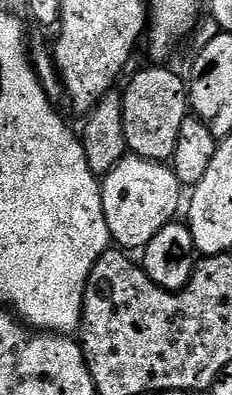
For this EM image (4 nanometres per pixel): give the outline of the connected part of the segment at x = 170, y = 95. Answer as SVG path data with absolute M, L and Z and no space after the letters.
M152 67L144 69L132 77L128 90L123 90L122 127L124 138L128 144L129 154L144 157L147 161L171 162L178 131L182 129L184 120L190 117L188 91L185 78L164 69L168 67Z

